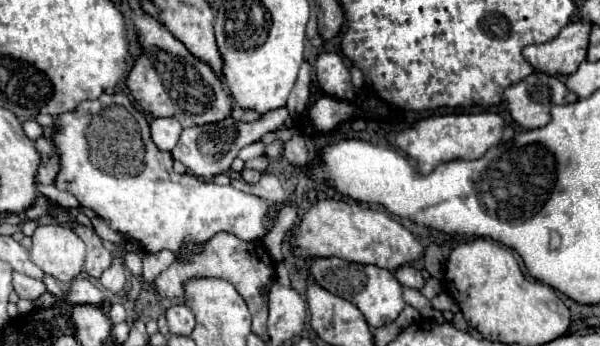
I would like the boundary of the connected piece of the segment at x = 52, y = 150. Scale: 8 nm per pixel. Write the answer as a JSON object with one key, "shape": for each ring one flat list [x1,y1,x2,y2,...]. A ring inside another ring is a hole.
{"shape":[[37,138,35,140,35,146,39,148,41,156,43,156,43,164,39,166,39,172,37,172,37,180,41,184,55,184,55,178,59,174,59,168,61,168,61,162,59,162,59,150,55,148,53,140,51,138]]}

